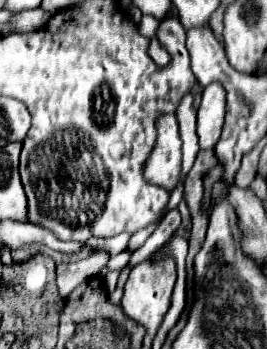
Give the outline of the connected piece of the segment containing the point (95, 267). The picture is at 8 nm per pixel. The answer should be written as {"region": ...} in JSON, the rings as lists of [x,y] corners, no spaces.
{"region":[[[96,248],[88,258],[70,264],[56,266],[56,286],[62,298],[66,298],[80,282],[98,274],[108,264],[108,252],[104,248]]]}

